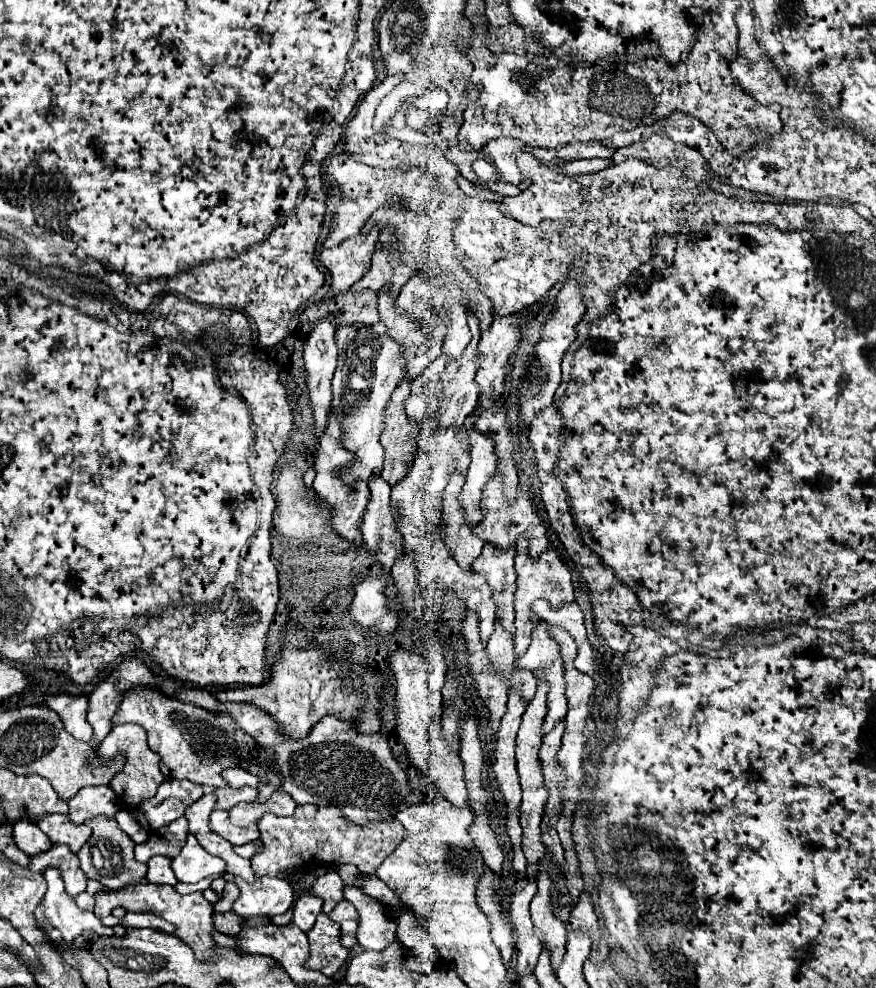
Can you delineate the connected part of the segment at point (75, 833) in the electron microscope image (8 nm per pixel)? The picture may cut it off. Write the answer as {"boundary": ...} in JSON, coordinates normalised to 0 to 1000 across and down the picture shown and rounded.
{"boundary":[[[56,824],[42,836],[49,840],[49,844],[54,844],[58,854],[74,854],[83,864],[88,864],[104,846],[102,836],[81,834],[74,824]]]}

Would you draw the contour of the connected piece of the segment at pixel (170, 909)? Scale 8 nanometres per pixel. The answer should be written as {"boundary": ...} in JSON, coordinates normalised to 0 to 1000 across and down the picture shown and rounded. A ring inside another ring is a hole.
{"boundary":[[[159,895],[156,899],[143,899],[136,903],[129,901],[115,901],[108,905],[108,927],[118,929],[124,927],[131,919],[143,919],[145,923],[172,923],[184,927],[186,931],[195,933],[200,937],[200,947],[207,949],[211,955],[216,955],[225,970],[234,972],[236,966],[243,966],[243,915],[234,911],[232,903],[220,903],[213,907],[207,907],[200,903],[197,897],[182,897],[182,895]]]}

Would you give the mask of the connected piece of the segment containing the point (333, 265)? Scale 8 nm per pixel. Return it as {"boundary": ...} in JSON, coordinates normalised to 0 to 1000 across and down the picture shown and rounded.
{"boundary":[[[421,235],[421,239],[410,237],[405,241],[394,243],[389,249],[369,253],[364,259],[364,265],[376,273],[380,285],[376,298],[389,298],[394,296],[401,287],[405,287],[414,275],[421,273],[424,259],[428,255],[428,245],[430,245],[430,235]]]}

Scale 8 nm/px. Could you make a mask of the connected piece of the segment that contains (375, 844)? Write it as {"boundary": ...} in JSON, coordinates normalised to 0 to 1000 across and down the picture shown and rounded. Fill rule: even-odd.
{"boundary":[[[346,814],[337,818],[334,826],[318,828],[314,824],[303,824],[296,830],[300,860],[289,866],[287,874],[291,887],[316,887],[323,881],[332,881],[334,877],[348,879],[355,874],[405,874],[414,885],[426,885],[430,877],[439,870],[444,862],[458,854],[462,840],[453,830],[449,832],[428,832],[410,836],[405,832],[394,830],[387,818],[380,816],[362,816]]]}

